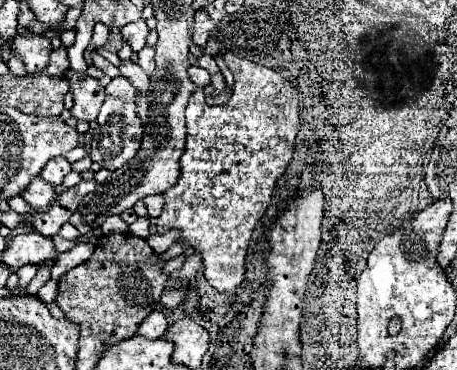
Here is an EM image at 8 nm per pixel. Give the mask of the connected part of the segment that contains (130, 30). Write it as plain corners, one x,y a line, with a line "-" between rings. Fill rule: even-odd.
139,18
139,20
122,27
120,31
122,35
128,39
133,53
138,53
145,47
146,38
149,34
146,20

